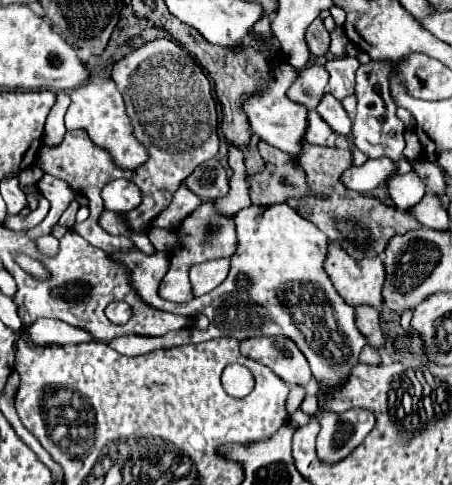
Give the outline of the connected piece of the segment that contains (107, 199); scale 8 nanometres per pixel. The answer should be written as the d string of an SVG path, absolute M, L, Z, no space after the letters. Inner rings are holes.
M114 180L106 184L102 190L102 198L106 210L116 210L116 212L128 212L142 202L140 190L128 180Z

